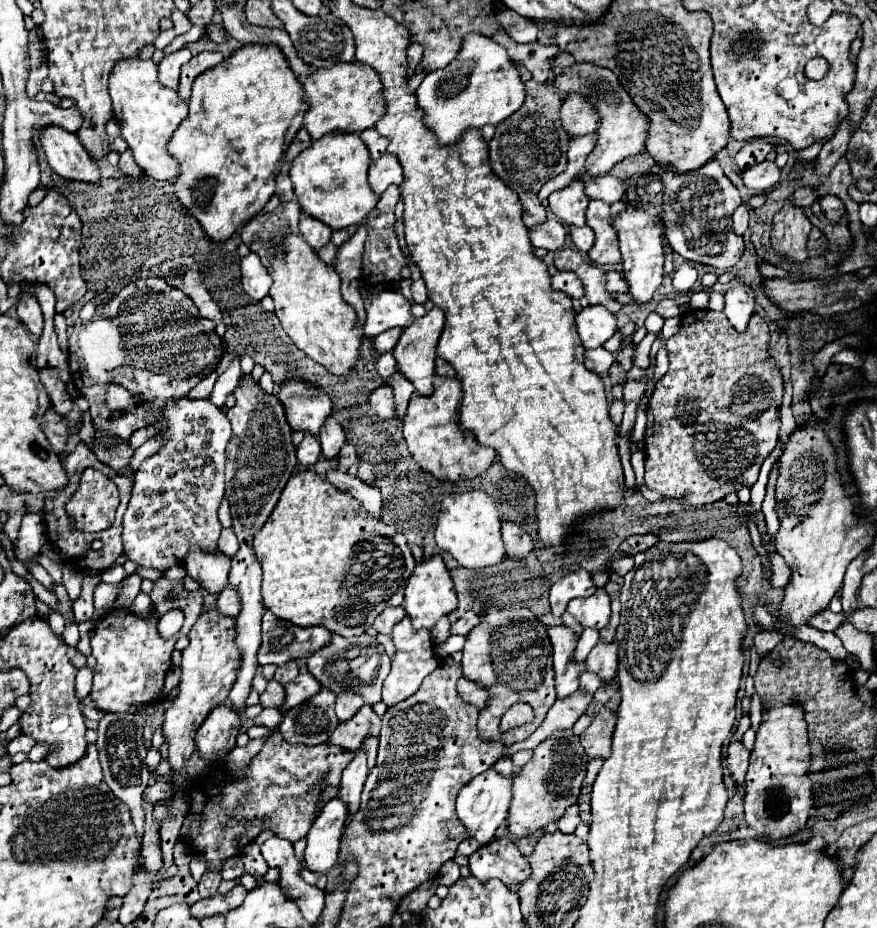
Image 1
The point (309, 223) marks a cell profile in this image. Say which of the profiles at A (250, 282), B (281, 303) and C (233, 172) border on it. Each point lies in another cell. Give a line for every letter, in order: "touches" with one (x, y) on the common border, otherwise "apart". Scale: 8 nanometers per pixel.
A: apart
B: touches (303, 235)
C: apart

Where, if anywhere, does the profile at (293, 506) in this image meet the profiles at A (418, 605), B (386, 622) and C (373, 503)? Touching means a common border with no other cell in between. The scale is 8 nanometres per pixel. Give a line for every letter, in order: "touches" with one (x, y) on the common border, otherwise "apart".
A: touches (406, 583)
B: touches (385, 609)
C: touches (352, 497)

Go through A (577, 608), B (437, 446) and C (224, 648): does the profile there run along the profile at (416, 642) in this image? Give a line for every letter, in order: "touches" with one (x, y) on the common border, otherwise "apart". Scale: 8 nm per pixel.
A: apart
B: apart
C: apart

